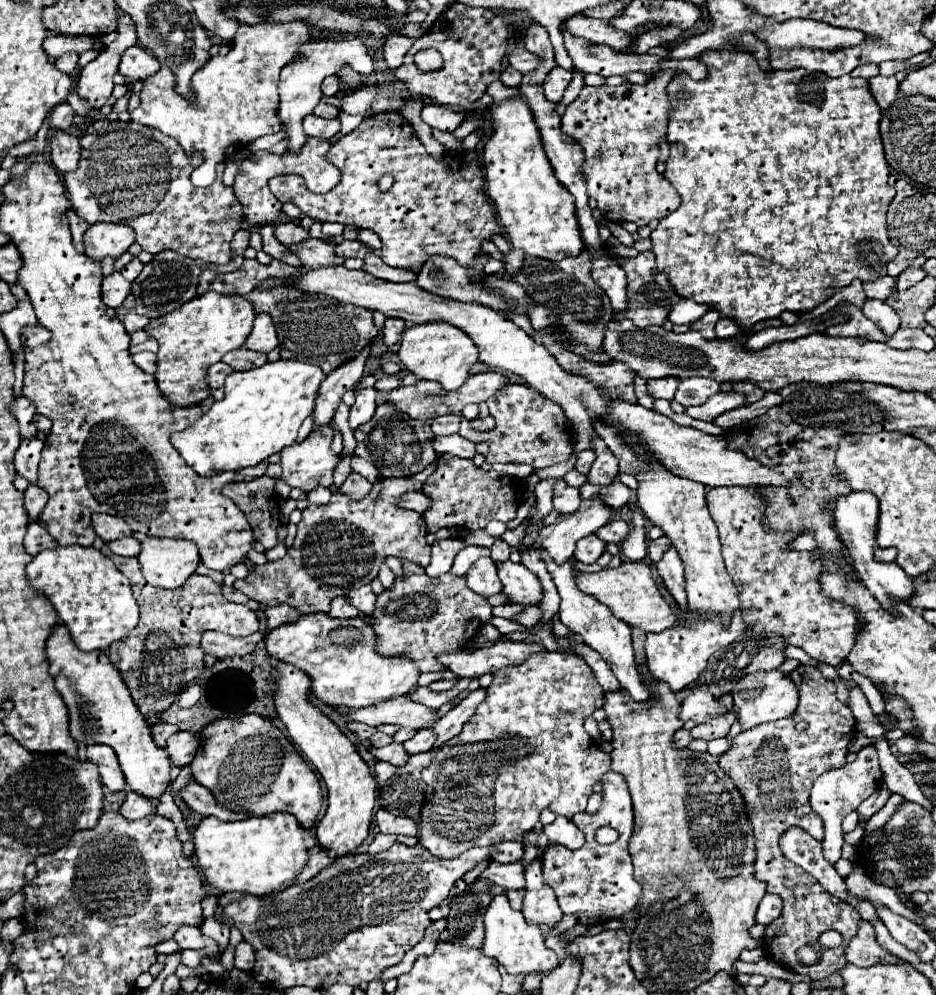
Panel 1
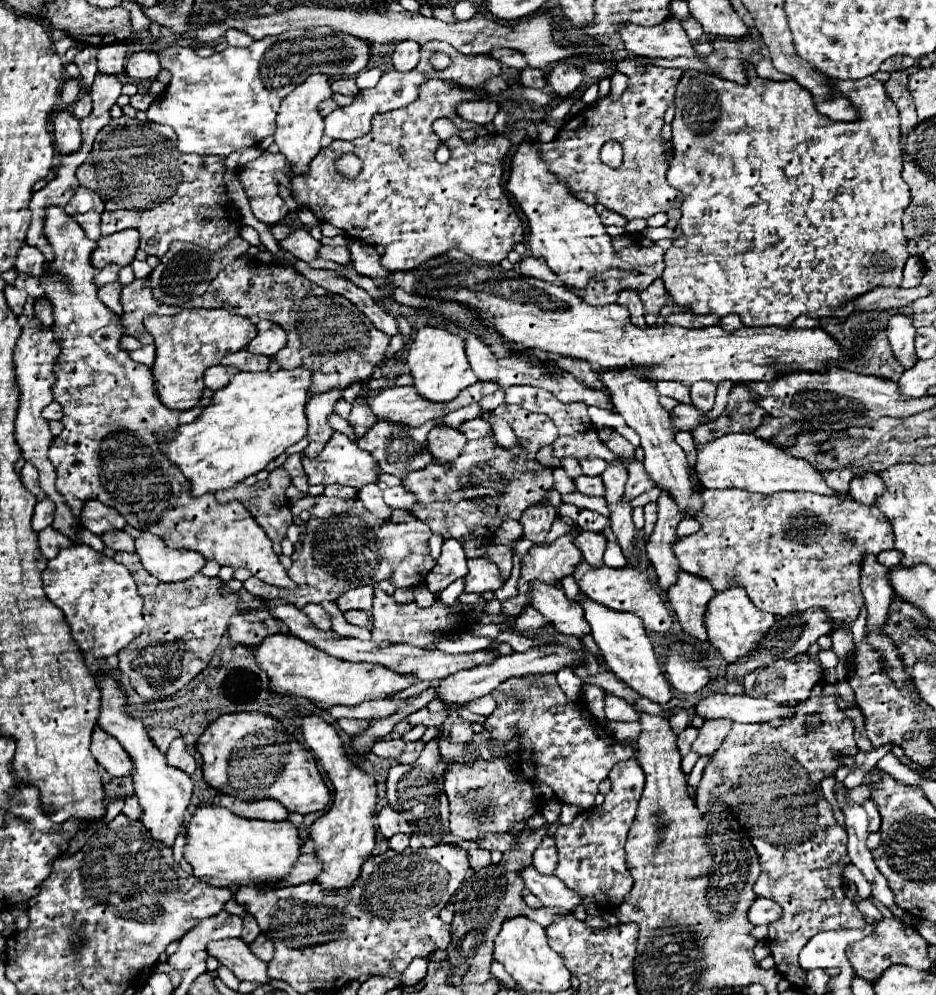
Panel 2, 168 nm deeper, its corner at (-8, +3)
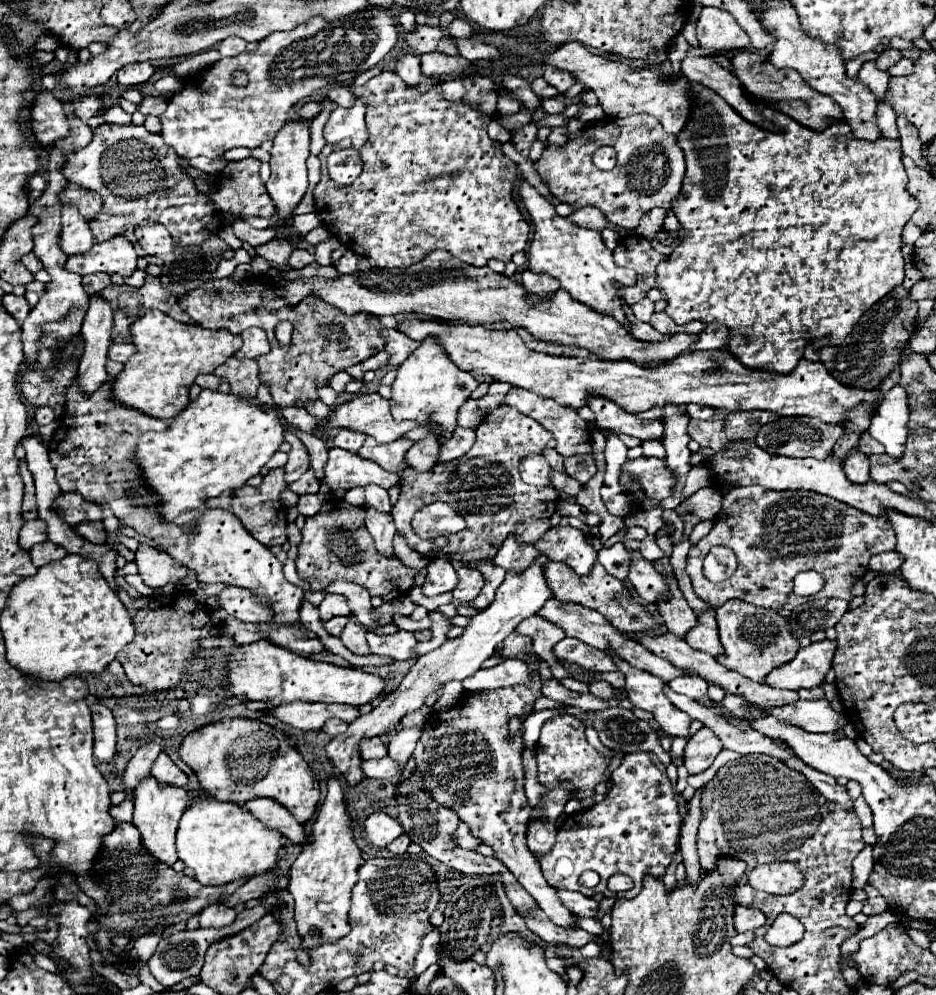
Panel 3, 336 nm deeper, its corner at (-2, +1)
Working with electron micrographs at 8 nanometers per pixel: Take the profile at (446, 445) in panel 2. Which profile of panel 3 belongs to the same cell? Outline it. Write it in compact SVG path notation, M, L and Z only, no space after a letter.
M426 436L414 442L414 446L406 452L406 464L416 472L426 472L436 464L438 448L440 448L440 440L434 440L434 436Z

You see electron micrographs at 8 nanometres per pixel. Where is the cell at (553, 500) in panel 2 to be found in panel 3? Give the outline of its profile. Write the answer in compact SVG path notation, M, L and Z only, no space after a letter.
M508 536L502 544L502 548L498 550L498 556L494 558L494 564L504 568L506 572L510 570L526 570L538 556L540 552L530 546L530 544L524 544L524 542L518 542L516 536Z

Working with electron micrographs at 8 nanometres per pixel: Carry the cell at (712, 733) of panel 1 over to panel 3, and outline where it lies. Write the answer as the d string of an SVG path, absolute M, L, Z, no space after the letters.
M710 728L698 730L694 736L688 738L684 750L684 766L688 774L704 772L720 754L720 750L722 750L722 742L710 732Z

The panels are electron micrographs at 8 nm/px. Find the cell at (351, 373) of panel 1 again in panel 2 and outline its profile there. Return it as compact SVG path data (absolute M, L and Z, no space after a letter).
M326 390L322 394L314 394L308 400L308 438L310 444L304 450L304 454L308 454L308 458L314 458L316 454L322 452L322 448L326 446L326 442L332 436L332 428L330 428L330 414L334 412L334 404L340 400L342 390Z

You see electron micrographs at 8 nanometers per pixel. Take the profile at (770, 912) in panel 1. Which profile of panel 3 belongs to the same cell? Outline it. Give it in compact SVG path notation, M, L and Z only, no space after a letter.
M746 906L734 908L734 928L736 928L736 932L758 930L764 924L766 924L766 916L762 916L762 912L758 912L756 908L746 908Z

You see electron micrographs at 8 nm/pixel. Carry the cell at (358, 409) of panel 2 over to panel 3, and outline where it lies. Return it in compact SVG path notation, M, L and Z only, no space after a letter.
M338 432L338 436L332 440L332 446L348 450L352 454L358 454L362 442L366 436L362 436L360 432Z

